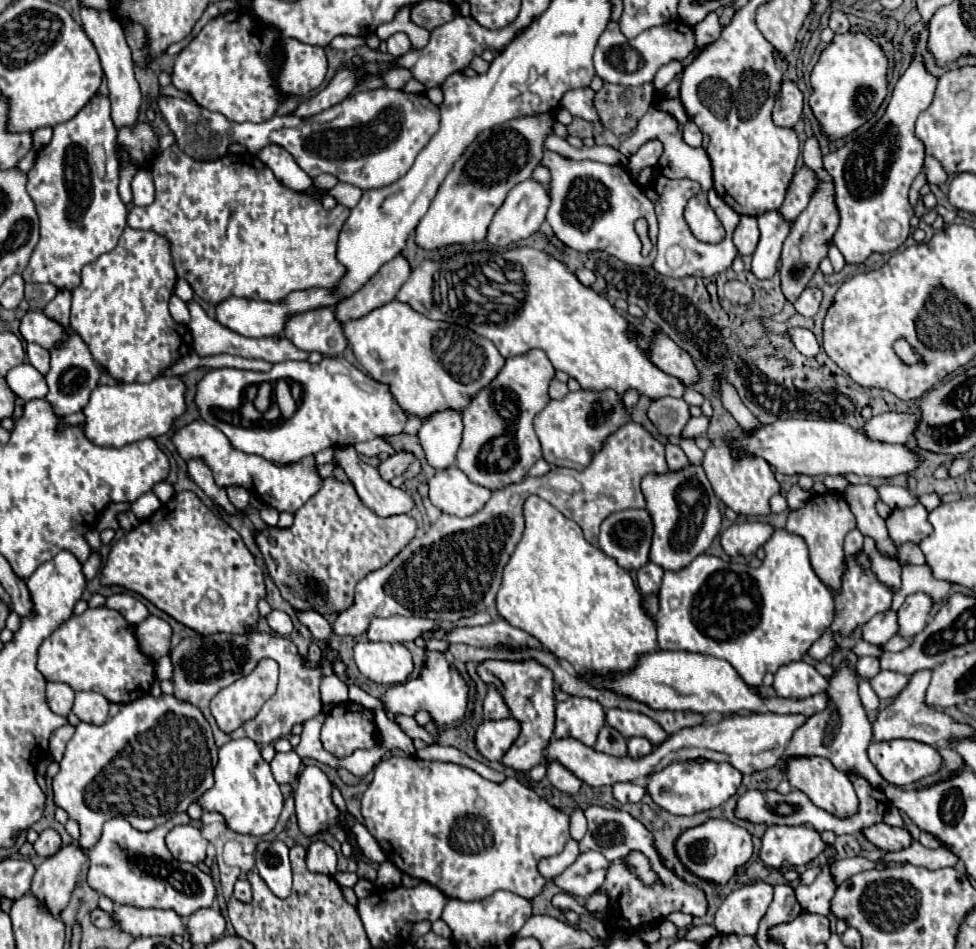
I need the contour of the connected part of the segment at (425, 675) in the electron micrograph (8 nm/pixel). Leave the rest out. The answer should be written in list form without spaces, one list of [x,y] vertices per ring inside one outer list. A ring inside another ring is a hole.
[[[427,652],[427,660],[425,666],[421,670],[421,676],[415,680],[409,680],[401,686],[391,686],[385,696],[383,702],[387,706],[387,714],[393,718],[395,714],[407,714],[407,716],[415,716],[417,710],[427,710],[431,712],[433,720],[437,726],[447,726],[453,724],[455,720],[459,720],[465,710],[467,710],[467,684],[461,678],[459,672],[451,670],[449,662],[445,660],[443,652]]]

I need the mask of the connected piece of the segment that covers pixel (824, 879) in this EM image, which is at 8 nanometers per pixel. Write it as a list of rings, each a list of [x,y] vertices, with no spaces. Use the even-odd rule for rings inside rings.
[[[823,866],[821,874],[815,878],[813,884],[795,886],[795,896],[797,896],[803,910],[827,916],[831,912],[829,902],[831,902],[835,890],[837,890],[837,884],[835,884],[835,880],[831,876],[831,868]]]

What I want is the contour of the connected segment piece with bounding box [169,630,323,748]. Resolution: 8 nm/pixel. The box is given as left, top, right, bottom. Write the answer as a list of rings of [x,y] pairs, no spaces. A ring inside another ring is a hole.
[[[249,632],[241,636],[241,648],[231,636],[239,634],[211,634],[211,636],[193,636],[193,638],[183,638],[173,650],[171,650],[171,662],[173,662],[173,676],[171,682],[175,686],[175,698],[181,702],[189,702],[197,706],[207,722],[213,728],[215,744],[217,748],[223,746],[225,742],[233,738],[251,738],[255,744],[269,744],[277,738],[291,736],[291,728],[295,724],[301,724],[321,712],[321,700],[319,700],[319,684],[321,684],[322,675],[319,667],[307,668],[303,665],[303,658],[298,652],[297,647],[285,636],[273,634],[273,632]],[[271,658],[279,664],[279,686],[277,692],[263,704],[261,712],[257,714],[255,720],[251,720],[243,725],[243,728],[237,730],[237,734],[223,734],[219,732],[215,718],[209,712],[209,702],[211,698],[231,686],[235,680],[251,674],[257,666],[259,660]],[[283,668],[283,670],[281,670]]]

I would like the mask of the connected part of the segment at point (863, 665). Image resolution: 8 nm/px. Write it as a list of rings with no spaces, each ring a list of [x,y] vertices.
[[[861,656],[859,660],[857,660],[857,664],[855,664],[855,672],[859,674],[859,676],[863,676],[863,678],[873,678],[877,672],[879,672],[881,668],[879,668],[879,660],[875,658],[875,656]]]

